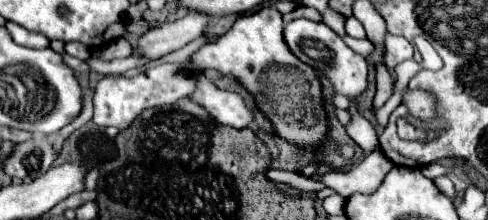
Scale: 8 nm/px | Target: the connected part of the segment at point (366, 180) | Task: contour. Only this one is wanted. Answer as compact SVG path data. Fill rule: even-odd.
M376 149L370 155L364 157L362 163L358 163L350 171L328 171L328 173L312 173L310 179L324 183L326 187L340 193L344 199L352 193L372 193L378 189L378 185L384 181L388 171L394 167L388 157Z

